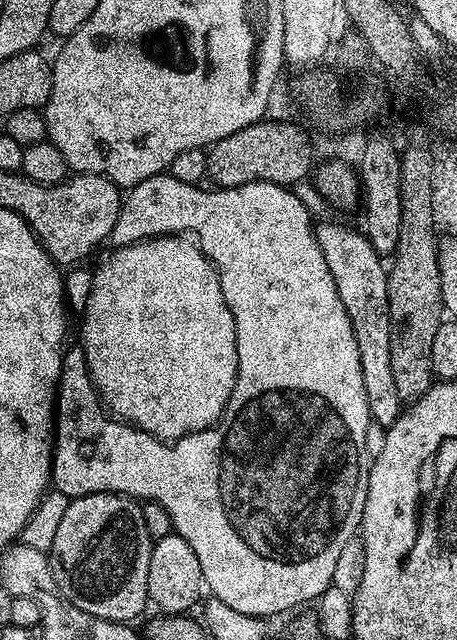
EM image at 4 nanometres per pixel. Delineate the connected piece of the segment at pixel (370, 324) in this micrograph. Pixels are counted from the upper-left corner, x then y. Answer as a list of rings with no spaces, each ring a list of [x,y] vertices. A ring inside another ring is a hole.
[[[343,224],[318,225],[315,237],[321,246],[321,254],[325,254],[325,266],[329,266],[329,274],[333,274],[337,294],[341,294],[341,306],[345,306],[345,314],[349,314],[349,322],[357,338],[357,354],[361,354],[361,382],[365,386],[369,414],[372,421],[385,430],[403,411],[405,401],[397,394],[393,365],[389,362],[389,290],[384,257],[373,250],[362,231],[354,232]]]

